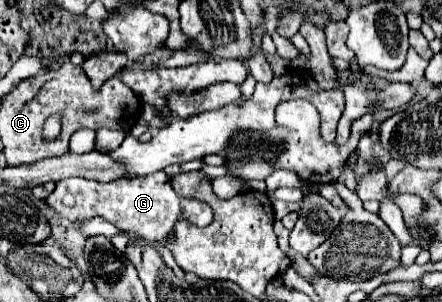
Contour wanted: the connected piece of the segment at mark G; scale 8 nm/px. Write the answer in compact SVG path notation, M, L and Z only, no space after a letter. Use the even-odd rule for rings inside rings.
M165 171L151 173L149 177L139 179L115 179L111 183L99 183L83 177L69 177L57 183L53 195L47 199L47 205L57 211L63 221L73 223L79 219L91 219L95 215L107 219L117 229L127 233L137 233L147 241L163 241L175 227L175 219L187 219L197 227L205 227L213 221L213 209L209 203L181 197L169 185Z

